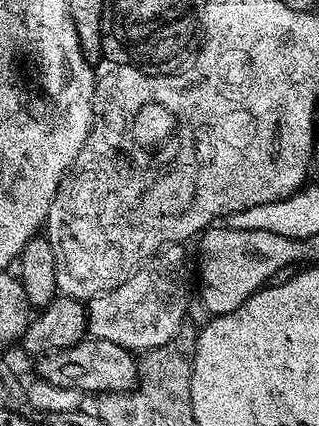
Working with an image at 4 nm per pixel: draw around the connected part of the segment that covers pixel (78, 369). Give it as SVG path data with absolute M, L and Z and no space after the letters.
M87 336L75 346L41 355L37 362L41 381L60 388L76 388L91 396L133 390L138 381L138 358L125 346L103 338Z

